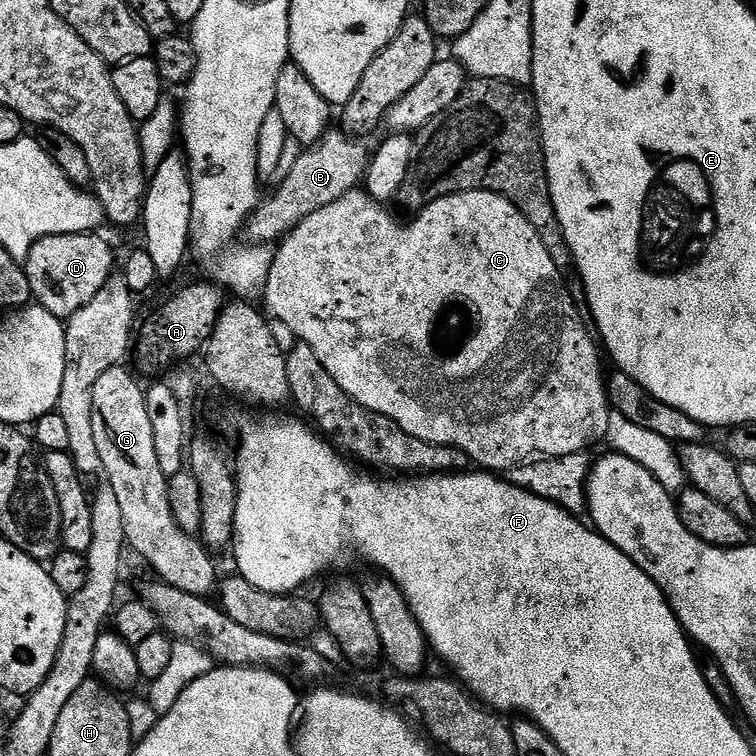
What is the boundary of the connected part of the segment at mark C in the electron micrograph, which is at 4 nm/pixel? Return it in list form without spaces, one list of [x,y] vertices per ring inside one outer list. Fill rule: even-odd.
[[[353,190],[338,198],[338,202],[330,202],[330,206],[322,206],[322,210],[314,210],[310,218],[303,220],[279,241],[262,293],[267,315],[273,321],[290,326],[297,341],[314,350],[314,358],[322,362],[326,374],[330,374],[330,378],[334,378],[334,382],[338,382],[338,386],[342,386],[342,390],[346,390],[354,402],[366,406],[366,410],[374,414],[390,418],[399,428],[406,430],[406,434],[422,438],[422,442],[462,450],[473,465],[493,474],[507,473],[517,465],[537,458],[587,453],[591,444],[599,440],[601,443],[608,434],[610,411],[606,372],[600,369],[602,352],[582,312],[580,317],[576,309],[579,308],[578,302],[568,289],[565,273],[554,266],[550,250],[546,250],[538,230],[530,226],[526,217],[509,200],[493,192],[459,192],[453,196],[443,196],[415,213],[408,225],[399,224],[383,210],[366,191]],[[420,368],[425,376],[420,376]]]

